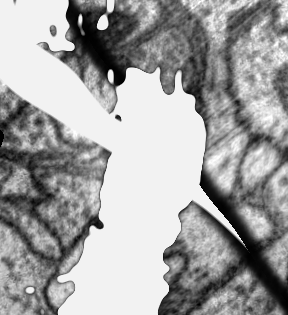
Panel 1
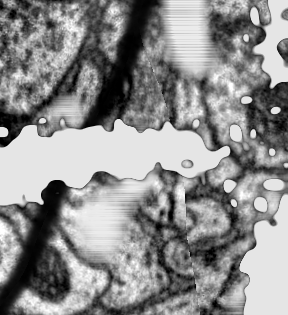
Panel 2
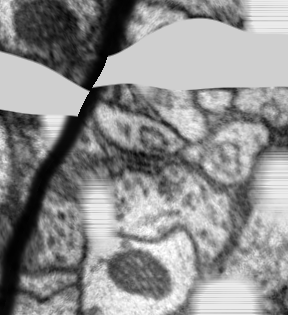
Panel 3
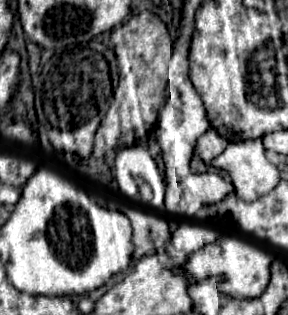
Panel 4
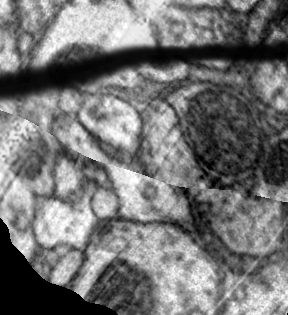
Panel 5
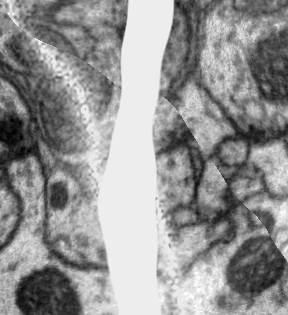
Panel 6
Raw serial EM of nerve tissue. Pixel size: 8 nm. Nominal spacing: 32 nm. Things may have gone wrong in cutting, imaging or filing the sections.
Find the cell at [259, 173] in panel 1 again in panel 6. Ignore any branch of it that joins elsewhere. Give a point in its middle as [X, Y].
[234, 151]

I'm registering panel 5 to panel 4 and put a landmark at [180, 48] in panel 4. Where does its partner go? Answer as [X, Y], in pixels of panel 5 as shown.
[197, 231]

